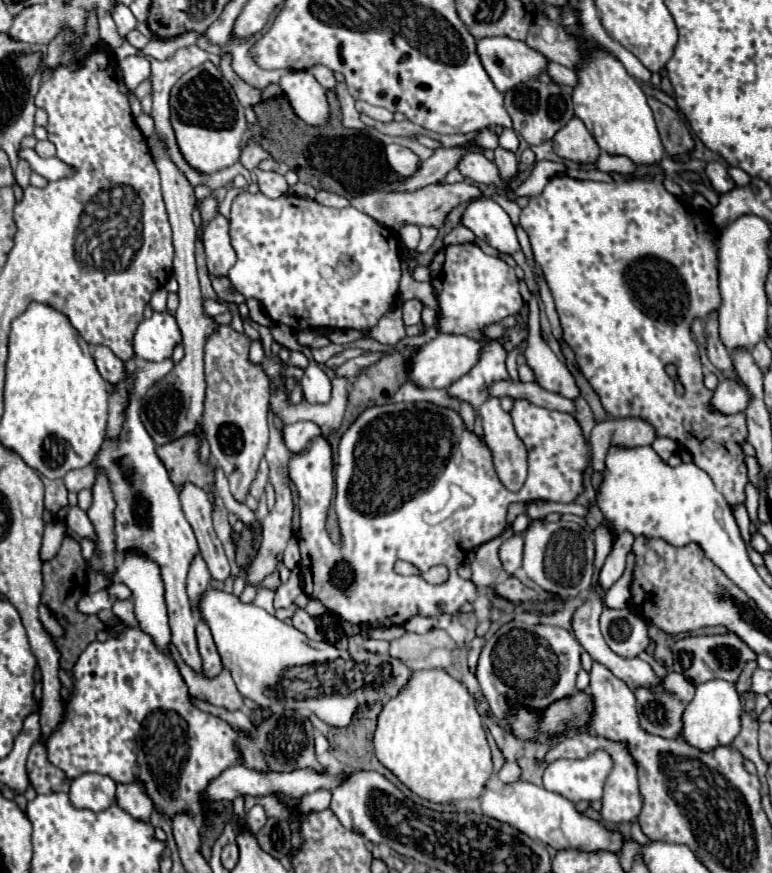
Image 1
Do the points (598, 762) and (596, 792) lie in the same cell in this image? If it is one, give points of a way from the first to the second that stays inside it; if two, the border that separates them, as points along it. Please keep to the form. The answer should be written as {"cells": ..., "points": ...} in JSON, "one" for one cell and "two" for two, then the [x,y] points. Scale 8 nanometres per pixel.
{"cells":"one","points":[[598,777]]}

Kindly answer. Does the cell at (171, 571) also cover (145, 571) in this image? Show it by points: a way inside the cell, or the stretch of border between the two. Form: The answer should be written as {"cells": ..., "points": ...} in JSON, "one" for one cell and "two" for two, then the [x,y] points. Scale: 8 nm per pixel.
{"cells":"two","points":[[118,562],[121,561],[123,553],[127,552],[139,552],[142,556],[156,562],[161,572],[161,581],[164,581],[165,605],[168,611]]}

